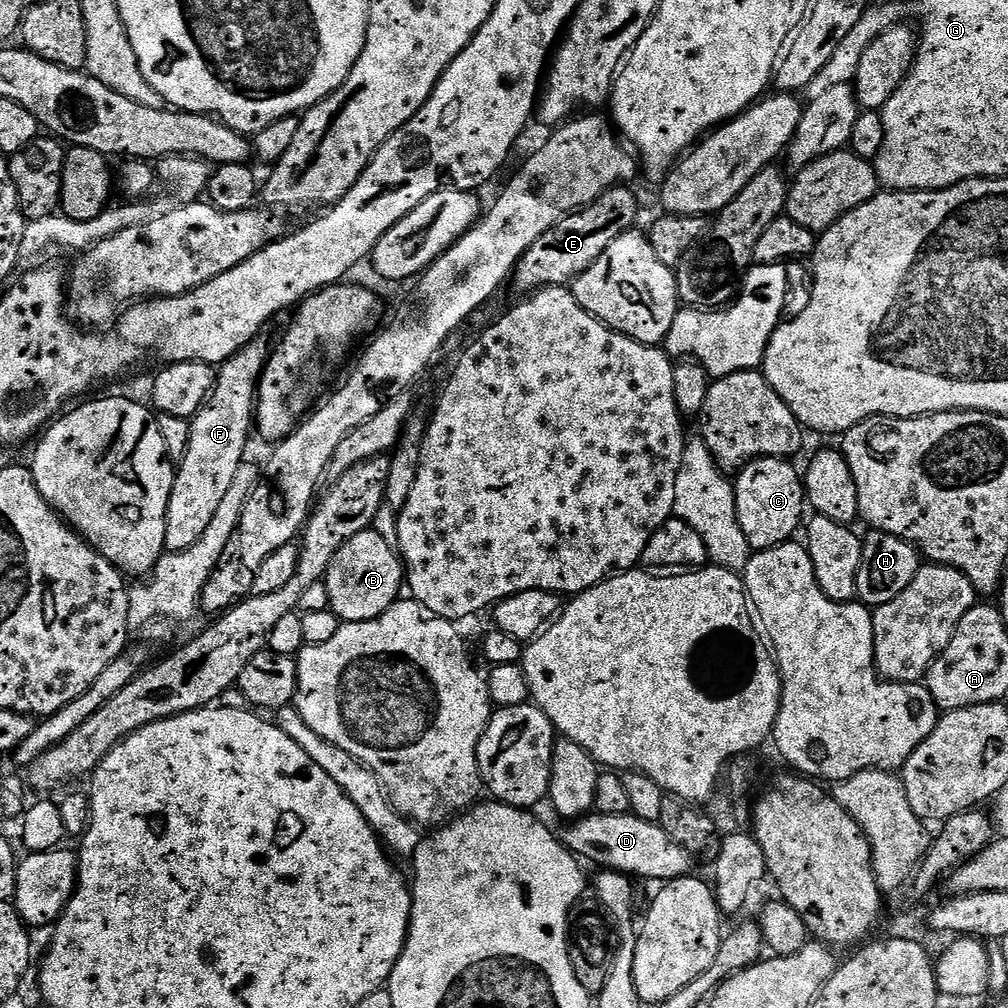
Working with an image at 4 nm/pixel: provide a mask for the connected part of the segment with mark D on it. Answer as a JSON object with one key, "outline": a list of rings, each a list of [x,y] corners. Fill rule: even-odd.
{"outline":[[[589,814],[573,819],[569,823],[572,825],[565,830],[564,836],[562,835],[562,843],[565,844],[569,852],[577,857],[583,858],[585,861],[587,861],[586,859],[593,860],[594,863],[600,864],[596,866],[604,870],[623,872],[629,878],[641,876],[644,880],[667,882],[669,880],[677,880],[680,876],[689,875],[693,871],[694,858],[686,850],[682,850],[682,846],[678,846],[678,842],[674,842],[674,838],[670,838],[670,834],[666,834],[666,830],[662,830],[659,823],[652,821],[651,824],[650,821],[643,820],[642,817],[636,815]]]}

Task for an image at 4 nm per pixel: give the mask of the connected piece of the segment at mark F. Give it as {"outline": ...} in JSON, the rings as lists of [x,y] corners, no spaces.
{"outline":[[[264,336],[256,337],[242,351],[236,353],[226,363],[219,365],[212,395],[200,408],[198,414],[189,421],[190,442],[187,443],[187,452],[179,461],[175,471],[175,484],[170,490],[170,506],[166,510],[164,547],[168,552],[190,550],[190,546],[194,546],[194,542],[198,542],[198,538],[206,534],[211,520],[214,519],[214,514],[218,511],[218,505],[221,504],[222,498],[226,498],[230,485],[234,482],[234,476],[245,461],[244,452],[248,444],[248,432],[250,436],[254,424],[256,382],[264,368],[265,361],[268,360],[270,351],[270,342],[268,344],[265,338]]]}

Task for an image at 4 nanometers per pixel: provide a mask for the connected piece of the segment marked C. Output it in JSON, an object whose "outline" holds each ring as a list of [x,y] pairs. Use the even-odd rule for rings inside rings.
{"outline":[[[763,456],[761,460],[749,462],[735,477],[738,526],[742,526],[742,534],[746,534],[746,542],[750,542],[753,553],[789,543],[805,523],[804,481],[801,469],[792,464],[795,463],[788,458]]]}

